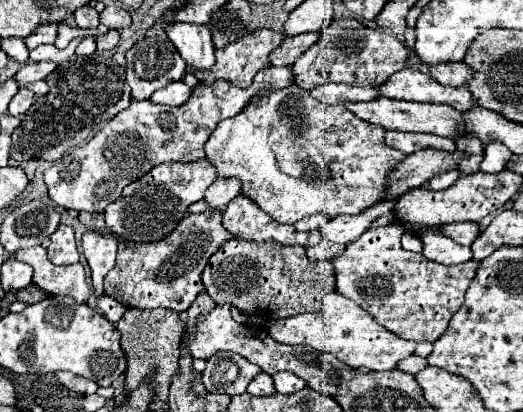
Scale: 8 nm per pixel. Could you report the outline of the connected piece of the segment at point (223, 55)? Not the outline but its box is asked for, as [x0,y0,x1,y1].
[197,28,285,88]

